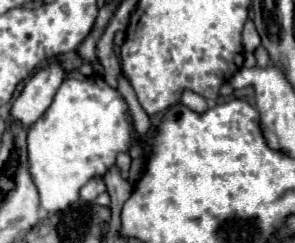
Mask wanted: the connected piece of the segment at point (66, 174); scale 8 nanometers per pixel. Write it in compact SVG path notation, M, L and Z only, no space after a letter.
M102 76L86 80L66 78L58 88L46 114L28 130L28 170L40 194L40 208L46 212L60 212L80 198L80 188L94 176L104 176L114 166L118 152L128 152L132 142L132 122L128 118L126 100L118 90L112 90Z

